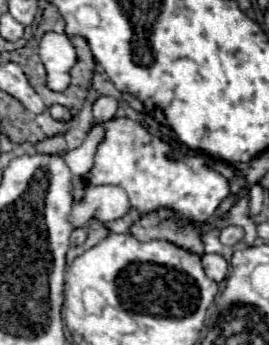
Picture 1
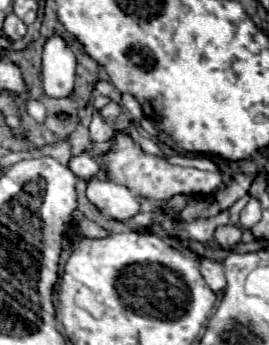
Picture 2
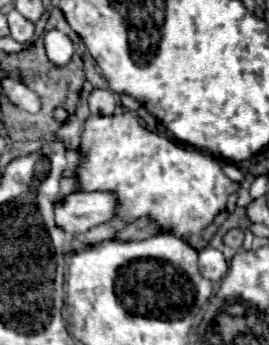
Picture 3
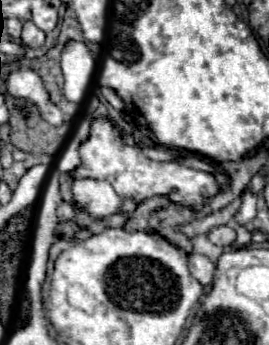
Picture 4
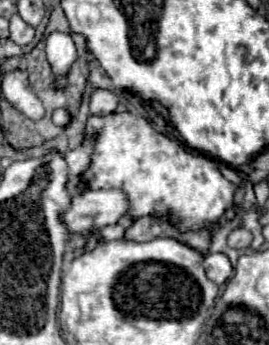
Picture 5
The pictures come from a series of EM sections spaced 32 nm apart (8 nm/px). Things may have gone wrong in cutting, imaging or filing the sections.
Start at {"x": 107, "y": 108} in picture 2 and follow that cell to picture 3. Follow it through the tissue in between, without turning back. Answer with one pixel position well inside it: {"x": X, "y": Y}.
{"x": 100, "y": 102}

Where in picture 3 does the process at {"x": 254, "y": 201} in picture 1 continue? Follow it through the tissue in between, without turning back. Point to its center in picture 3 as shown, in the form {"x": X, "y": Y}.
{"x": 261, "y": 186}

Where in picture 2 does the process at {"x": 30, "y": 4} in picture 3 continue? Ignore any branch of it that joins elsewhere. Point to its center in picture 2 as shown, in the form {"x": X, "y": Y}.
{"x": 27, "y": 4}

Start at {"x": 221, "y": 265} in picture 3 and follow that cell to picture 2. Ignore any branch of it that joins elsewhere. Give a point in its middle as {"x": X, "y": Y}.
{"x": 214, "y": 274}

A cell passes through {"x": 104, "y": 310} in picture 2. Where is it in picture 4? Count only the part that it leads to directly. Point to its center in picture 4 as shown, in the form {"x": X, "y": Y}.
{"x": 124, "y": 298}

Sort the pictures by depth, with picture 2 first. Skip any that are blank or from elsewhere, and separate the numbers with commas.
2, 4, 1, 5, 3

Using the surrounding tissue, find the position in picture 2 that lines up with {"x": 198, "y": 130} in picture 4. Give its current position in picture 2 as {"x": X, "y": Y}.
{"x": 215, "y": 131}

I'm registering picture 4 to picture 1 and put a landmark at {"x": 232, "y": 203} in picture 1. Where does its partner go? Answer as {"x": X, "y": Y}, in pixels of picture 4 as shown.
{"x": 225, "y": 204}

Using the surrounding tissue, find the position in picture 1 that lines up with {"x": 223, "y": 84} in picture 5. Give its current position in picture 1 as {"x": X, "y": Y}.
{"x": 222, "y": 84}

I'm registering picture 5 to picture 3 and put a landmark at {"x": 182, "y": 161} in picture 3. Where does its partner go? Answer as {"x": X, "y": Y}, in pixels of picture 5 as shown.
{"x": 188, "y": 163}

